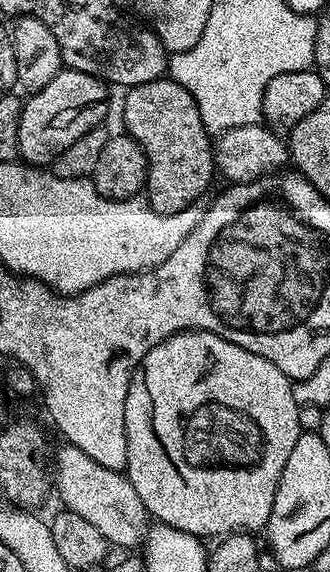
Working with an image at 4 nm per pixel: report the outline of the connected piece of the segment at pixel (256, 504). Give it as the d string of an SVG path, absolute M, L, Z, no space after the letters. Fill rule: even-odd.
M187 329L184 333L175 333L169 339L157 343L157 347L153 347L153 351L145 355L145 359L136 367L133 379L129 383L129 395L125 399L127 436L125 475L133 483L133 487L137 487L137 495L141 495L141 503L145 503L148 514L160 525L192 533L194 537L200 539L208 539L207 537L219 539L229 533L262 530L273 511L273 499L283 468L290 453L293 452L293 443L297 443L301 432L298 411L299 405L295 402L295 390L291 378L286 377L273 363L269 363L269 359L253 355L253 351L237 347L237 343L229 343L223 337L200 329Z

